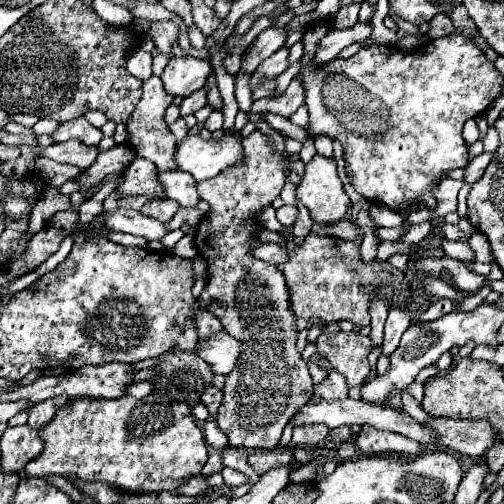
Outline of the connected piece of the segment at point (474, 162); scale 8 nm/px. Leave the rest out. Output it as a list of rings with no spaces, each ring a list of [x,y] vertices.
[[[481,153],[481,155],[473,157],[473,159],[469,161],[469,165],[465,167],[465,181],[467,181],[467,183],[475,183],[475,181],[479,181],[481,175],[485,173],[487,165],[491,163],[493,155],[495,155],[495,153]]]

